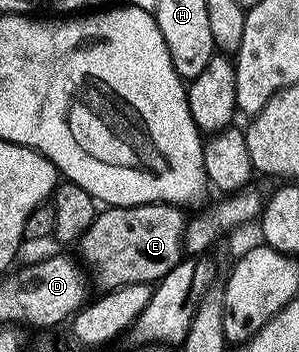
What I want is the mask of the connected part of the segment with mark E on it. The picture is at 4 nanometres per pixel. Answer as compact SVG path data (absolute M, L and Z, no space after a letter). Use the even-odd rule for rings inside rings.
M168 202L100 209L95 222L89 224L78 240L78 257L103 292L116 290L125 284L158 283L185 257L183 230L188 219L183 214L180 207L170 206Z

